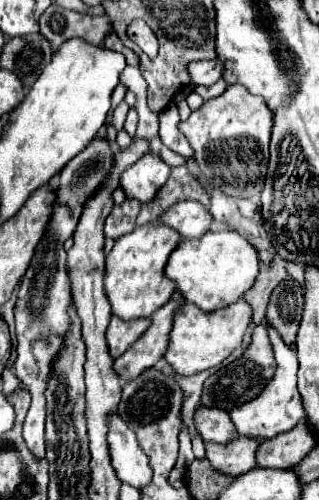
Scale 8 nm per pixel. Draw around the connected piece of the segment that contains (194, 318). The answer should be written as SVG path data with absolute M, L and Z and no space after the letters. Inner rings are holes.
M240 299L226 309L214 313L202 313L196 305L182 305L174 315L174 327L170 333L170 345L164 359L172 365L178 375L196 375L204 369L220 365L236 347L252 321L252 307Z

